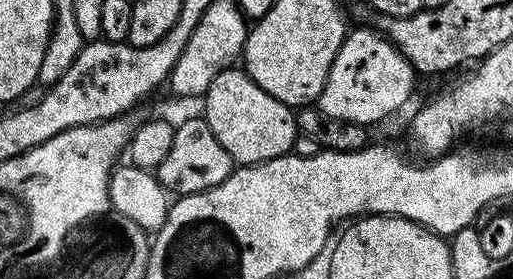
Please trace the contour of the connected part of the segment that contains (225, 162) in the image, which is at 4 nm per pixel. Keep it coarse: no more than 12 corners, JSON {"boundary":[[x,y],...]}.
{"boundary":[[195,115],[175,125],[159,164],[164,189],[186,195],[232,172],[229,151]]}

